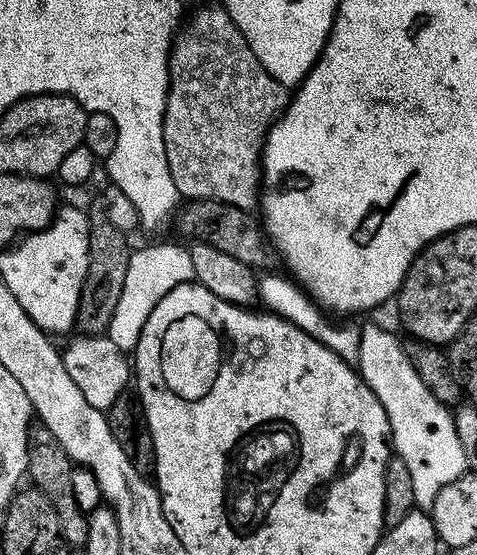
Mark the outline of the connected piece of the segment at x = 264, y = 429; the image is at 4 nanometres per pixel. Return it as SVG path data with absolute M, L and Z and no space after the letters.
M265 416L265 420L257 420L257 424L249 424L249 428L241 428L241 432L237 432L237 436L233 436L233 444L229 444L229 448L225 448L225 456L221 459L221 477L229 484L289 484L289 480L293 480L293 476L297 476L297 468L301 468L301 456L305 453L305 443L301 440L301 428L297 428L297 424L293 424L293 420L289 420L289 416Z

